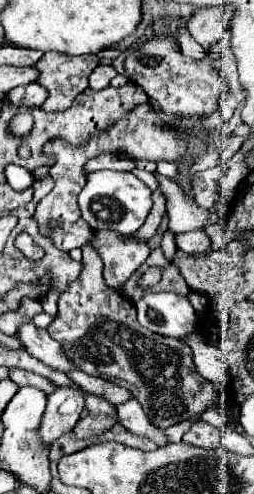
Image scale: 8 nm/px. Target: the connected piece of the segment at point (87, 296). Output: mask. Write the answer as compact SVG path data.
M93 238L85 243L82 249L83 270L80 278L70 282L66 292L62 292L58 300L58 318L50 326L50 336L62 344L68 360L88 376L98 376L104 380L110 380L126 390L130 390L134 396L140 392L140 406L146 412L148 420L156 428L168 428L172 424L184 422L184 420L198 420L200 414L209 406L225 407L216 384L202 378L194 366L192 350L182 340L166 338L160 334L154 334L138 324L136 320L136 308L124 296L116 290L108 290L102 282L103 263L92 246Z

